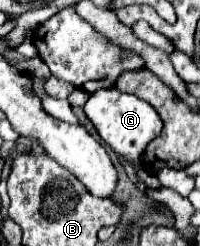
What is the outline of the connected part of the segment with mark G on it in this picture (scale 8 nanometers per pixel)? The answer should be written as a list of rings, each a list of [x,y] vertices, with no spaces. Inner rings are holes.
[[[116,87],[98,89],[96,93],[90,93],[90,97],[84,105],[84,113],[92,121],[92,125],[100,133],[100,137],[114,149],[114,153],[118,153],[120,157],[134,161],[134,163],[142,163],[142,155],[144,155],[148,143],[154,141],[162,133],[162,127],[164,127],[160,115],[154,111],[154,107],[150,103],[138,99],[136,95],[122,93]]]

